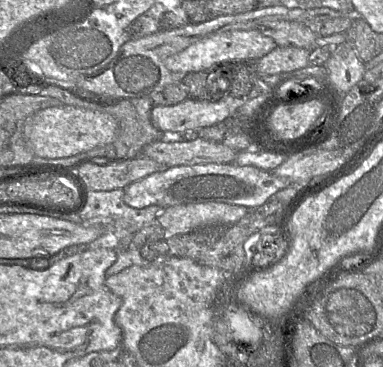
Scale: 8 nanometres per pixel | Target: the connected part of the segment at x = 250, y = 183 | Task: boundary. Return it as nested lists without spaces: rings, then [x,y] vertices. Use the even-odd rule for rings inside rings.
[[[235,163],[178,165],[160,170],[129,184],[124,188],[124,201],[128,206],[137,209],[151,205],[167,208],[201,202],[222,202],[256,209],[276,192],[291,185],[293,185],[291,180],[254,166],[240,166]]]

